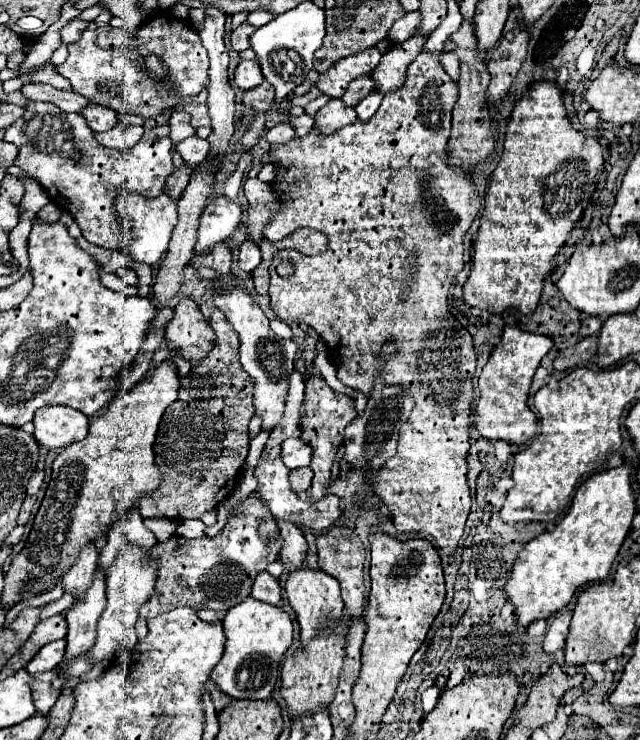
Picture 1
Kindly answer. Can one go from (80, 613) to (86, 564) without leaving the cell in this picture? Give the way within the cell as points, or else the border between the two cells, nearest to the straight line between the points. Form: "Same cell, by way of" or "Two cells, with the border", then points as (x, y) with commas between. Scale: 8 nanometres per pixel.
Two cells, with the border (73, 604), (83, 600), (87, 588), (90, 588), (90, 585), (92, 585), (95, 572), (98, 569)

